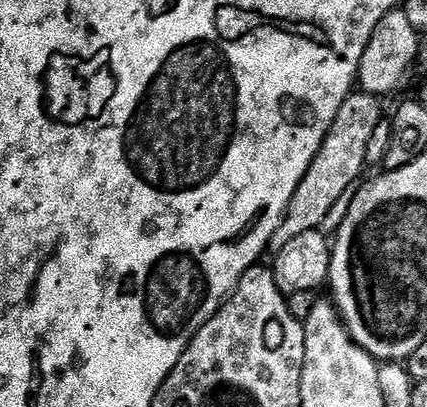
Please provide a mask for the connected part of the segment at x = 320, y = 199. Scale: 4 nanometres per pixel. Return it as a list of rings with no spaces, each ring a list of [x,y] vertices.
[[[361,92],[351,93],[350,97],[344,100],[328,136],[322,142],[320,152],[314,157],[314,162],[310,165],[304,180],[300,180],[288,204],[284,220],[274,233],[272,246],[275,251],[282,250],[284,244],[296,240],[296,236],[304,236],[304,232],[319,229],[336,202],[341,197],[349,195],[355,183],[363,177],[361,174],[366,170],[368,143],[376,133],[376,124],[384,121],[382,106],[378,102],[381,102],[379,95]]]

